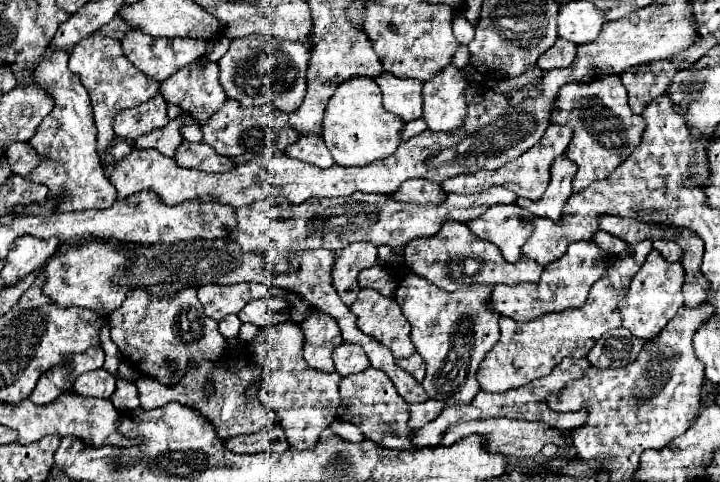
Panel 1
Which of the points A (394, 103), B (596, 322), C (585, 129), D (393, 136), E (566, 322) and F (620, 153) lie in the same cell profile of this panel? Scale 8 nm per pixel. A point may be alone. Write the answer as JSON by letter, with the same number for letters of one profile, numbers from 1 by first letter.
{"A":1,"B":2,"C":3,"D":4,"E":2,"F":3}

